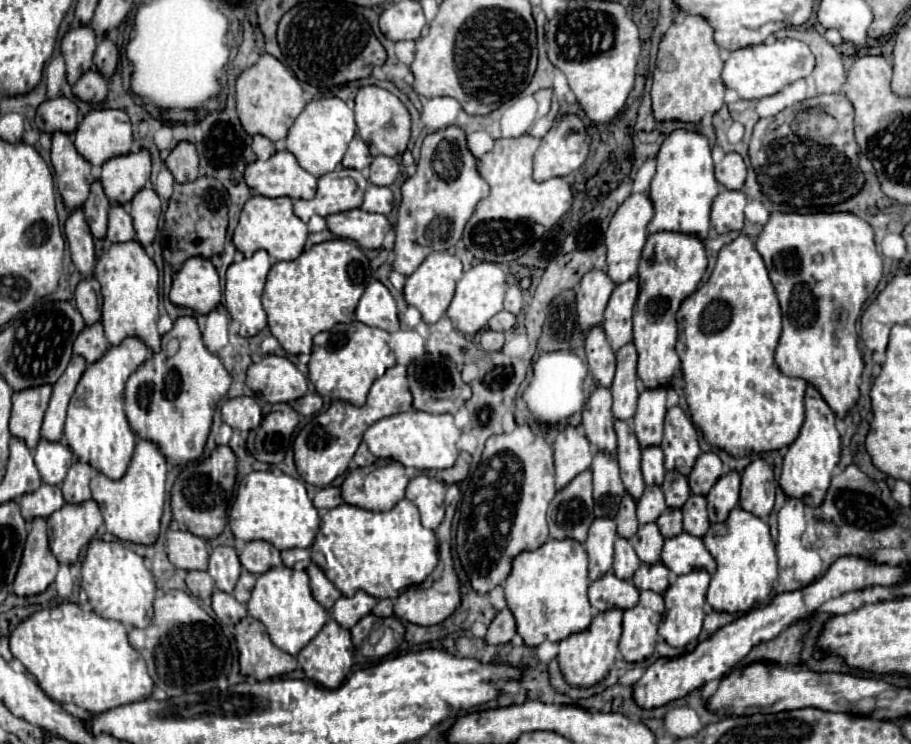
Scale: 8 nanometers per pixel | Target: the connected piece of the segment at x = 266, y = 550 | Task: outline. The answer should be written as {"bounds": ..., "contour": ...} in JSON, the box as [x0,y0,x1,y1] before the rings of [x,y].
{"bounds":[239,541,273,575],"contour":[[[249,541],[245,551],[239,555],[241,565],[253,573],[261,575],[271,569],[271,557],[273,557],[273,545],[267,541]]]}

